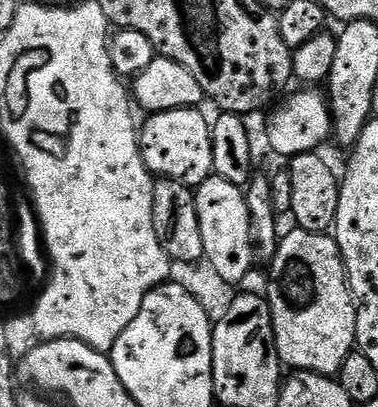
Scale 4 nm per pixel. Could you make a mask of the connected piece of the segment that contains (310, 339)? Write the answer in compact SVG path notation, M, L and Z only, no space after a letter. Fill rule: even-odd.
M293 227L292 232L286 231L279 237L276 256L270 263L272 273L268 276L268 292L266 299L272 311L272 321L274 322L274 338L276 339L276 349L280 355L281 365L287 366L296 372L315 372L326 377L335 377L340 371L342 362L346 362L348 355L356 348L356 304L352 300L352 292L348 288L348 279L344 273L344 260L340 257L340 248L331 235L322 232L307 232L304 228Z

